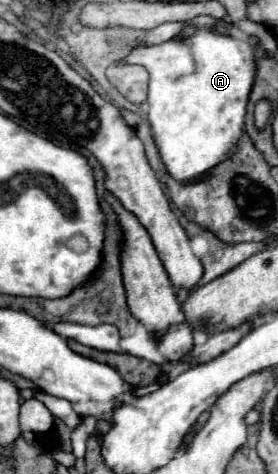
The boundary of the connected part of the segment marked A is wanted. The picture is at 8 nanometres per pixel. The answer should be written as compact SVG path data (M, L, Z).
M202 28L184 40L168 40L158 46L138 46L126 58L120 60L120 64L140 64L150 74L148 114L150 114L152 138L158 148L162 164L166 166L168 174L174 180L182 184L204 180L204 176L208 176L208 172L216 164L236 154L236 144L244 134L244 114L248 94L254 82L256 58L258 58L258 42L254 38L240 40Z

